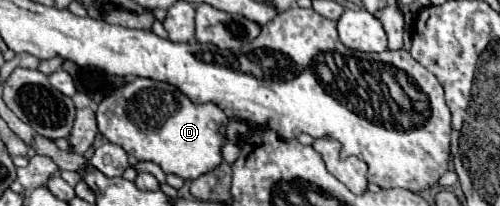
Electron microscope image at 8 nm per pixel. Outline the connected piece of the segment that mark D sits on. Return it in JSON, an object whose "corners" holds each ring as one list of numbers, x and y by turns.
{"corners":[[133,79,133,81,125,83,123,87,111,91,99,103,99,109,97,109,99,133,107,141,121,145,137,161,153,161,165,173,175,173,177,177,181,177,185,181,193,181,193,179,213,171,223,161,221,147,225,143,225,139,223,139,225,123,227,123,227,115,213,103,195,105,181,91,175,91,175,87,171,87,169,83,155,83,153,79]]}

